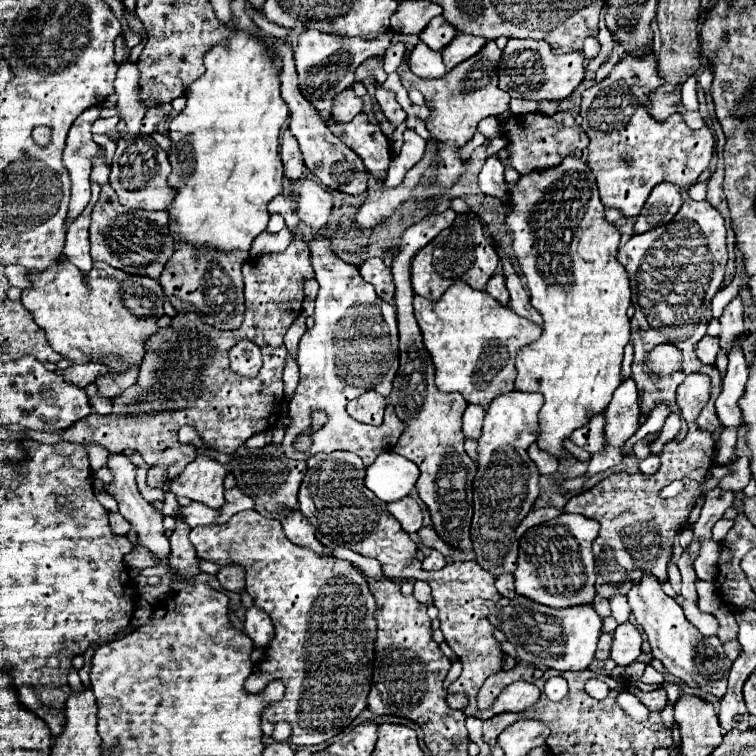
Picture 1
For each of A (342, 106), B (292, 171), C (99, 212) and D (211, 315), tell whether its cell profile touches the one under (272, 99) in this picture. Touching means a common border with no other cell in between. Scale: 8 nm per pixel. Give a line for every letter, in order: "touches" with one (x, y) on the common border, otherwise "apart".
A: apart
B: touches (279, 154)
C: touches (168, 227)
D: touches (211, 248)

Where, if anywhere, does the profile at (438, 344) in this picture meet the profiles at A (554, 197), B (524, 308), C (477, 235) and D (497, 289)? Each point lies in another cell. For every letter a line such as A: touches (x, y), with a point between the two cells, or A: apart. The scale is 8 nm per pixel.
A: touches (518, 351)
B: touches (524, 317)
C: touches (447, 290)
D: touches (495, 299)

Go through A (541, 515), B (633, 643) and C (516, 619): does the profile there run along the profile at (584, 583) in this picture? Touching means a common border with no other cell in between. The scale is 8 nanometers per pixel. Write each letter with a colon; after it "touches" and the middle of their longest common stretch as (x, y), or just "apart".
A: touches (539, 524)
B: apart
C: touches (549, 606)

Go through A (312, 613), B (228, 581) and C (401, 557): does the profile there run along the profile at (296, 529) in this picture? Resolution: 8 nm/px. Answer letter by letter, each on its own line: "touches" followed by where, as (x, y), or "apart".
A: touches (300, 545)
B: apart
C: touches (314, 530)

